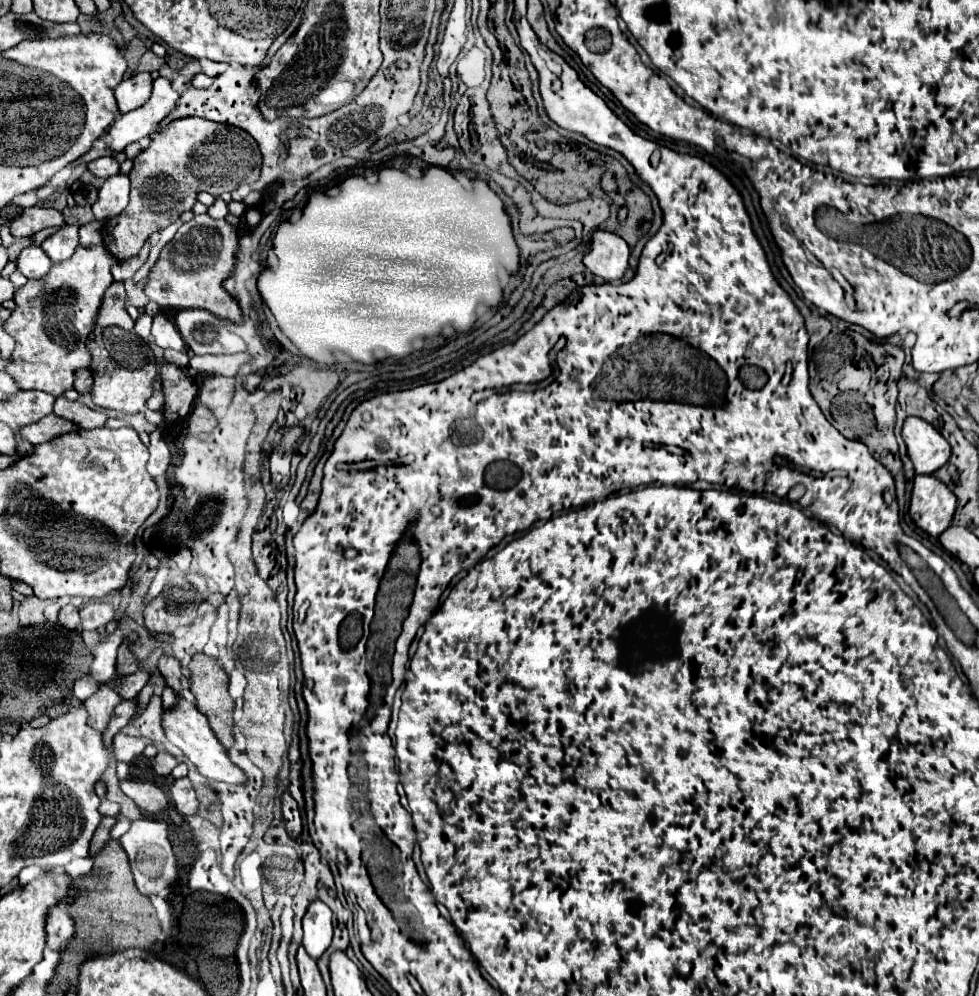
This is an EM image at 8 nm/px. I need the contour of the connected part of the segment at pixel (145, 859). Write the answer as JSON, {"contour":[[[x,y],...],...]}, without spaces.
{"contour":[[[140,818],[140,820],[132,822],[130,830],[120,838],[120,844],[130,858],[130,868],[132,868],[136,888],[140,890],[140,894],[152,896],[176,882],[178,866],[176,866],[176,858],[172,852],[172,844],[168,840],[168,824],[166,822],[152,820],[152,818]]]}

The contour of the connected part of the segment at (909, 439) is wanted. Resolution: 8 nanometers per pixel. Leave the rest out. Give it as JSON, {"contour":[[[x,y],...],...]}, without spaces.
{"contour":[[[906,418],[902,438],[908,446],[908,456],[916,474],[932,474],[950,458],[950,444],[946,438],[922,418]]]}

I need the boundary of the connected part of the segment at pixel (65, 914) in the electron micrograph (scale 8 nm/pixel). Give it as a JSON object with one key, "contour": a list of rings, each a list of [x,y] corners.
{"contour":[[[62,900],[54,906],[46,920],[46,942],[52,950],[62,950],[75,933],[75,922],[69,911],[69,904]]]}

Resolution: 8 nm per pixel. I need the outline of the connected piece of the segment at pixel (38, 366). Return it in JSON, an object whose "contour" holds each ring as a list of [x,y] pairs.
{"contour":[[[102,244],[94,248],[76,248],[70,260],[52,266],[48,278],[28,280],[20,290],[16,290],[14,294],[16,308],[4,322],[6,332],[16,338],[16,348],[12,352],[10,364],[6,366],[6,372],[18,380],[18,386],[22,390],[42,390],[52,396],[62,396],[66,390],[72,388],[74,372],[78,368],[90,368],[92,356],[86,348],[86,340],[88,334],[94,330],[104,292],[112,284],[112,274],[110,274],[112,264],[114,256]]]}

